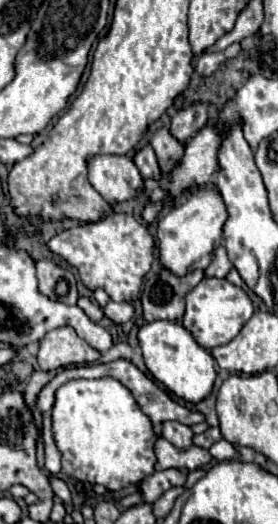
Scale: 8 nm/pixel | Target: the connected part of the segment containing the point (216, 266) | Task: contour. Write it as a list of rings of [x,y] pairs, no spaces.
[[[218,246],[216,252],[214,252],[214,260],[210,262],[210,266],[204,270],[206,276],[216,276],[216,278],[226,278],[228,272],[232,270],[232,262],[228,260],[228,254],[226,254],[226,248],[224,246]]]

